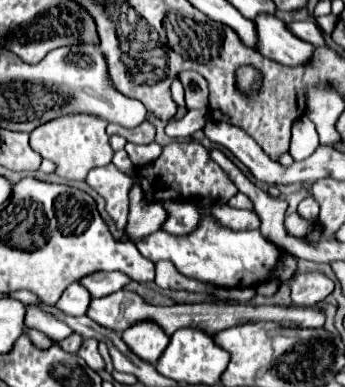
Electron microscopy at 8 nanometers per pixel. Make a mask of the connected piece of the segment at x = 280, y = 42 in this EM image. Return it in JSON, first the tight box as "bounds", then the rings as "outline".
{"bounds":[255,16,317,68],"outline":[[[257,16],[255,24],[259,32],[259,52],[265,58],[291,68],[313,60],[317,48],[293,36],[277,16]]]}

